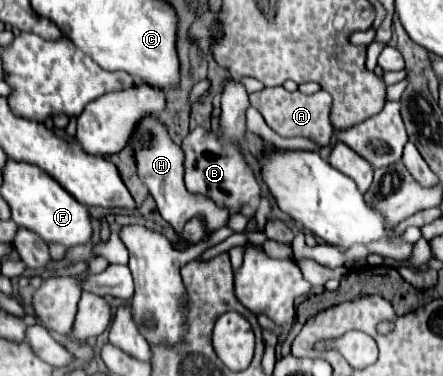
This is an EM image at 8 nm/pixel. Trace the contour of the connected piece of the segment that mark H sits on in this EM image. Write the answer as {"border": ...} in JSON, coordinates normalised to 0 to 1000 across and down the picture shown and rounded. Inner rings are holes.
{"border":[[[327,306],[296,370],[291,370],[291,391],[305,407],[305,444],[309,444],[309,471],[318,476],[318,487],[327,492],[327,503],[336,508],[336,519],[350,529],[354,556],[363,566],[363,577],[404,620],[413,609],[413,598],[436,582],[445,566],[458,566],[467,582],[467,604],[472,614],[485,614],[494,604],[503,604],[517,582],[512,556],[490,551],[481,535],[440,519],[431,508],[422,508],[418,487],[413,487],[413,402],[404,386],[395,386],[381,364],[381,348],[372,338],[372,327],[354,311],[354,306]]]}

